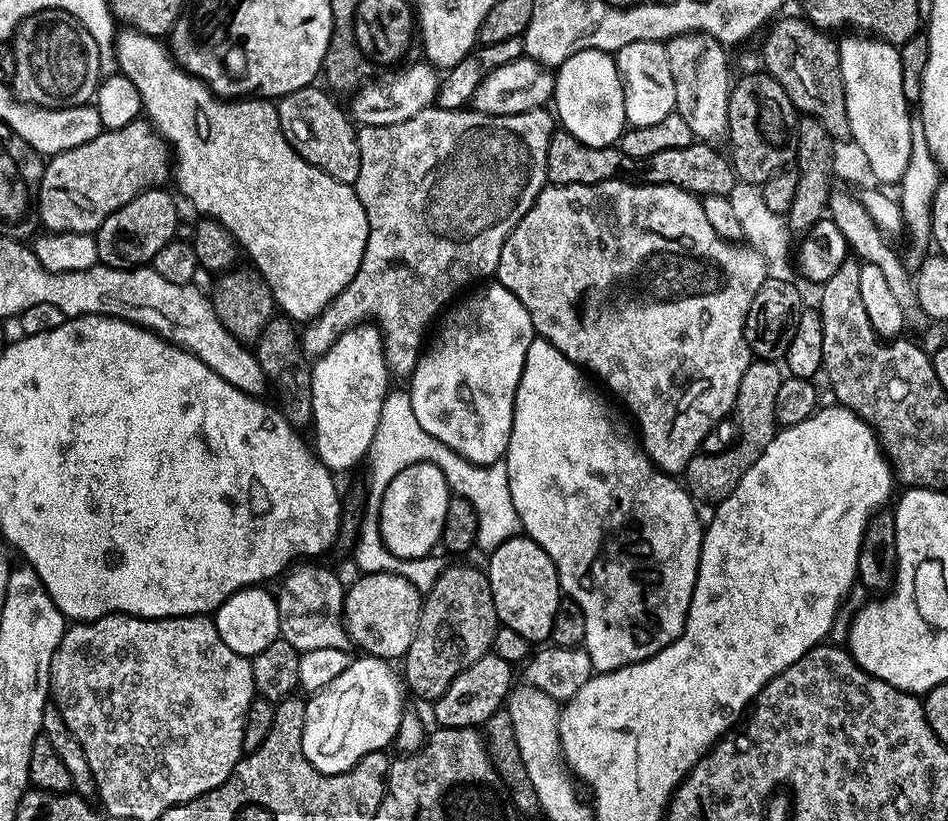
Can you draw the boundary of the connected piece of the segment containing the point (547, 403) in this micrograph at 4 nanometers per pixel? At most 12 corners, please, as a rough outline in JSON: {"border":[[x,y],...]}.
{"border":[[535,338],[506,461],[593,669],[684,630],[702,520]]}

